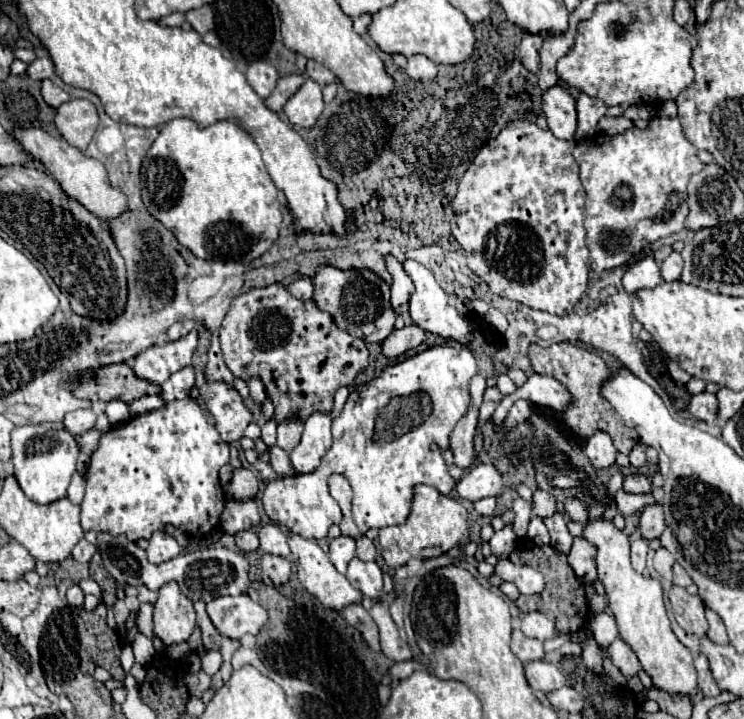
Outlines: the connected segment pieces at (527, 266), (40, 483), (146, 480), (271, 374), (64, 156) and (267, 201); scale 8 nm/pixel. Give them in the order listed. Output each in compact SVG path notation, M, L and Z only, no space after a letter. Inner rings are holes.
M514 119L506 123L496 139L480 149L462 175L452 201L452 235L466 251L468 267L488 283L492 293L552 315L566 315L574 309L586 291L590 273L584 229L584 187L580 183L578 163L572 157L574 147L574 141L560 141L550 129Z
M24 425L12 433L12 463L14 477L28 499L38 504L49 504L66 497L72 475L76 473L78 443L68 431L56 431L50 425Z
M186 397L182 401L170 401L164 409L150 411L150 413L144 413L144 415L136 415L128 423L118 425L118 427L112 427L110 431L102 433L100 445L94 449L94 453L90 457L90 465L88 465L88 471L86 471L86 495L84 495L84 501L80 505L80 523L82 523L82 529L84 531L90 531L90 529L92 531L108 529L114 535L124 533L130 541L138 541L142 537L144 539L150 539L152 533L162 531L166 525L174 525L174 527L182 529L188 535L204 535L204 533L210 533L220 523L220 515L222 515L222 509L224 509L224 491L222 491L220 481L218 481L218 469L222 465L226 465L228 461L230 461L228 443L224 443L220 439L216 427L212 423L208 423L204 411L200 409L200 405L192 397Z
M282 285L250 289L238 295L222 321L222 355L228 369L248 381L260 377L274 405L274 421L306 421L312 413L330 413L338 387L350 387L368 367L366 343L338 329L314 301L294 299Z
M38 127L14 129L12 135L20 143L20 147L32 159L40 161L52 173L52 177L60 183L64 193L68 197L78 199L86 209L90 209L90 213L96 213L100 219L110 221L112 217L118 217L122 211L126 211L126 197L124 197L124 193L118 191L118 189L112 189L108 185L106 169L104 169L104 165L100 161L86 157L82 151L78 151L72 145L68 145L64 139L56 139L48 131L38 129Z
M168 121L142 161L142 201L146 209L170 229L176 239L196 257L206 261L252 263L276 241L282 223L278 189L262 165L262 155L252 137L232 121L216 121L200 129L194 121Z

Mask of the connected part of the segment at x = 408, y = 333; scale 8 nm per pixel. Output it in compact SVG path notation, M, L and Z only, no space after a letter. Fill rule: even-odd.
M406 325L402 329L394 329L382 343L382 353L388 359L396 359L408 349L418 347L424 341L424 331L418 325Z

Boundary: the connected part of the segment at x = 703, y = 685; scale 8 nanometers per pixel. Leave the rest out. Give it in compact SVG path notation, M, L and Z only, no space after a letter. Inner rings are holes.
M698 655L696 661L694 661L694 667L698 671L698 687L704 693L704 697L718 697L720 695L720 687L716 685L716 681L714 681L714 677L710 673L706 657Z

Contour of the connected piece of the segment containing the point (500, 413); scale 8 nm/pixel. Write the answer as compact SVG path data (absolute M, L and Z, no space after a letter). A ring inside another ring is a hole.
M534 373L522 387L518 387L512 395L506 397L508 401L500 403L498 409L494 411L494 423L502 423L510 405L516 401L516 399L528 399L532 401L534 405L544 405L544 407L552 407L554 411L566 411L570 405L572 405L572 395L568 393L568 389L554 377L548 377L548 375L538 375Z

